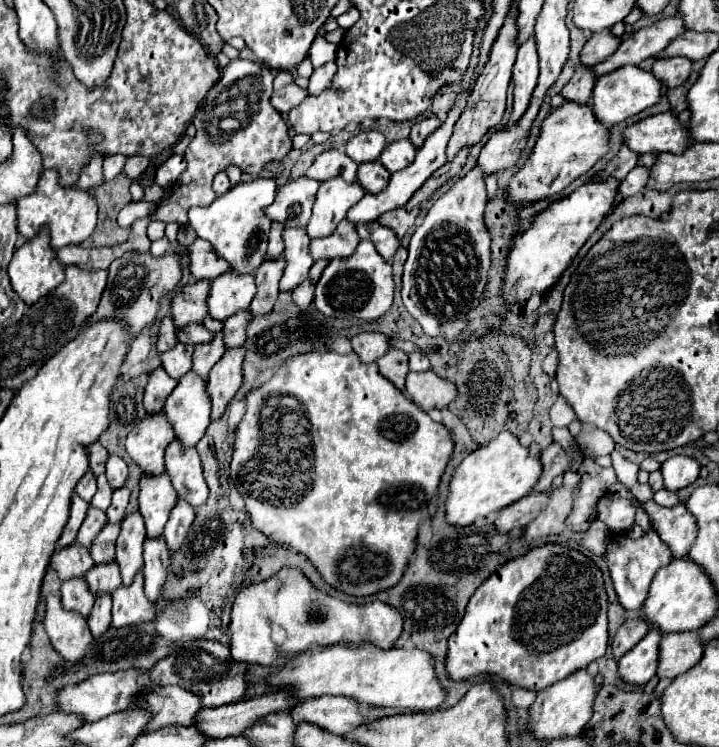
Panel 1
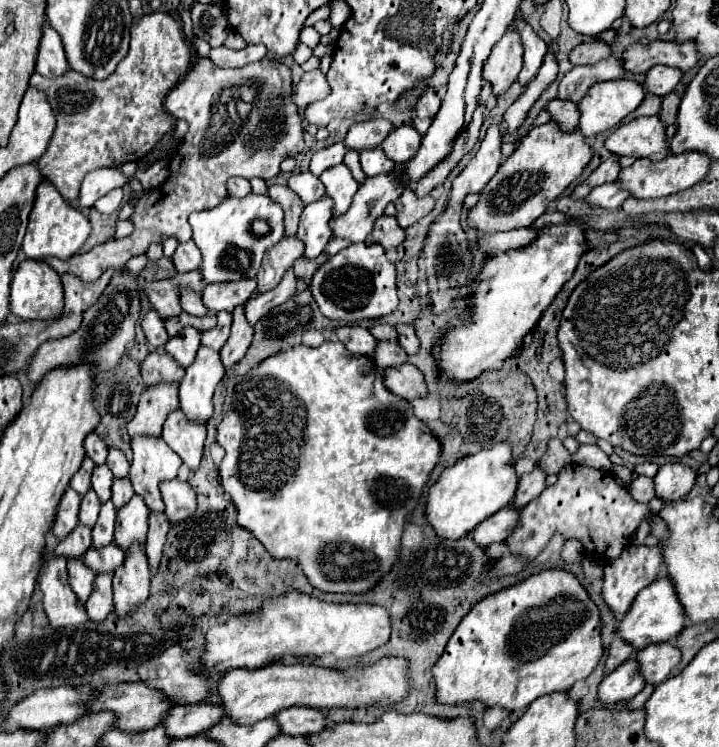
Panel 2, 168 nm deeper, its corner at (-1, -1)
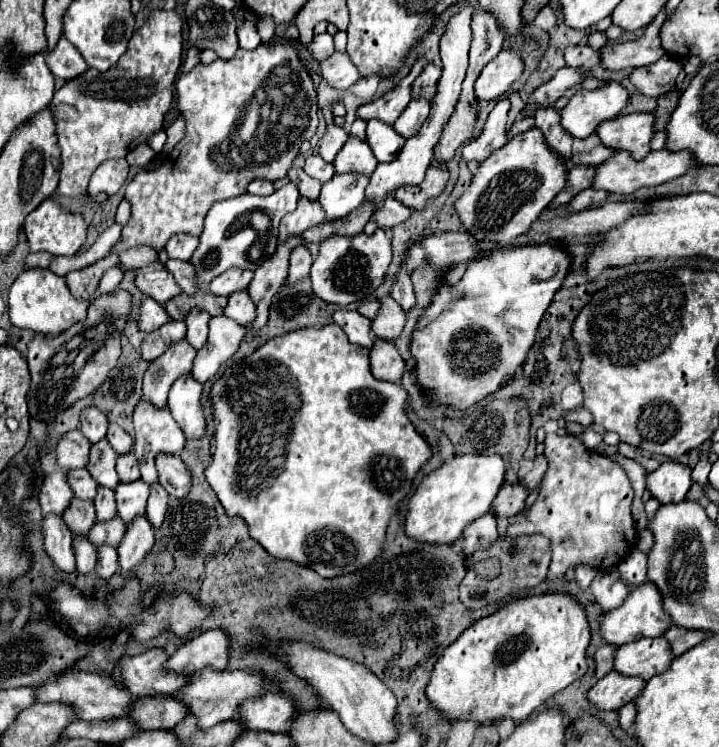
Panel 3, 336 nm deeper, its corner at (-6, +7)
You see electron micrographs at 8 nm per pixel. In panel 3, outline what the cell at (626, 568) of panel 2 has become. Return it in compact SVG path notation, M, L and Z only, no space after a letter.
M608 569L608 571L596 573L594 581L590 583L590 591L594 595L594 601L604 611L610 611L610 609L616 609L618 605L622 605L622 601L630 593L630 587L620 581L616 569Z

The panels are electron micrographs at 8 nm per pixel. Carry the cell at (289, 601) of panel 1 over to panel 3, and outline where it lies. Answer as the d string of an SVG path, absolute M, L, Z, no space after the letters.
M210 629L180 645L174 655L164 663L166 671L174 671L180 675L192 675L206 667L216 671L224 671L228 663L230 639L220 629Z

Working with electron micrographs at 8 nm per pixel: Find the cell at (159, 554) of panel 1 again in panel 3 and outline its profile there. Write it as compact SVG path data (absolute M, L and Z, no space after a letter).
M154 483L150 487L150 497L148 497L148 505L146 505L146 517L154 529L158 529L162 525L164 515L166 515L166 505L168 505L168 493L162 489L160 483Z

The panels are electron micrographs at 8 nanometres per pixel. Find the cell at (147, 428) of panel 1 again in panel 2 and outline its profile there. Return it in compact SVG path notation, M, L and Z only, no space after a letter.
M159 383L143 391L141 401L137 405L137 413L127 425L131 439L137 435L147 435L147 437L161 435L165 417L169 417L169 413L173 413L173 409L179 407L177 387L179 385L173 383Z

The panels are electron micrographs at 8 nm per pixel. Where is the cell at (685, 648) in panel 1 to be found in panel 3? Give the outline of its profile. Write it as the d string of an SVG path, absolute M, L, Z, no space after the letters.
M664 637L638 639L616 649L614 669L620 675L640 677L648 681L650 677L666 671L672 657L674 655L670 653L670 645Z

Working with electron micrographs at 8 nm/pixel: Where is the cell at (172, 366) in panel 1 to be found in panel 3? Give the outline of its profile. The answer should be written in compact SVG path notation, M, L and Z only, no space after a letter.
M192 309L186 317L186 325L188 325L188 333L186 339L190 341L190 345L194 349L200 349L206 339L208 339L208 321L210 321L210 313L202 311L202 309Z

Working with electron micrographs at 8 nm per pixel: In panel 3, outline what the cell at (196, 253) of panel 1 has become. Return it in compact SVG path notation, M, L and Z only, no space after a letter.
M178 233L176 237L170 237L166 243L166 253L170 259L180 259L180 261L190 261L192 253L198 247L198 237L194 235L182 235Z

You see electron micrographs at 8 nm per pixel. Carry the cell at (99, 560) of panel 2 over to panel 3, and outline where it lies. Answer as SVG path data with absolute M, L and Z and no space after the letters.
M116 515L114 521L102 521L102 523L96 523L94 529L90 529L88 533L88 539L90 543L94 543L96 547L100 545L118 545L122 541L126 533L126 523Z

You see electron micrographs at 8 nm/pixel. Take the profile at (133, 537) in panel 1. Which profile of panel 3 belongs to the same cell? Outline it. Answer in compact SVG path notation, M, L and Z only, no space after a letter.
M138 479L138 481L130 481L130 483L122 483L114 489L116 493L116 509L118 515L124 519L124 523L130 523L136 515L144 515L146 513L146 501L148 501L148 493L150 487Z

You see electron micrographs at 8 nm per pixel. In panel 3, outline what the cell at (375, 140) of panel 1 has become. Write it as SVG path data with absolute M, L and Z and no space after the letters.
M418 59L410 73L396 85L392 87L386 95L370 101L370 103L364 103L358 107L358 117L362 117L364 121L370 121L370 119L382 119L386 123L394 123L400 113L406 109L406 105L410 103L410 85L412 81L420 75L420 71L424 69L426 65L426 59Z

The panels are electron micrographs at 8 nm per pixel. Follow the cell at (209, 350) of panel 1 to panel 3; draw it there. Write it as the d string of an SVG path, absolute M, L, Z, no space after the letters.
M246 289L232 293L228 297L228 305L226 305L224 315L238 321L240 325L248 325L250 321L254 321L256 309L254 309L254 301L250 301L250 295Z

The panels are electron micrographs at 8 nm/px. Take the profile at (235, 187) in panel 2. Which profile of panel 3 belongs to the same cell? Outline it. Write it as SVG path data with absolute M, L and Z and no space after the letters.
M256 179L256 181L252 181L252 183L248 185L248 191L254 193L254 195L270 195L270 193L274 193L276 189L274 189L274 185L272 185L270 181L266 181L266 179Z

